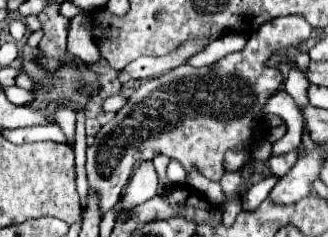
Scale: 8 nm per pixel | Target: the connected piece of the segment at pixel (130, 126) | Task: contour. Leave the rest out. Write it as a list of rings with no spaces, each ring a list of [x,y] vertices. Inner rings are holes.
[[[280,16],[252,32],[240,52],[228,54],[212,66],[192,68],[186,64],[140,84],[126,106],[110,124],[100,128],[94,144],[88,146],[86,174],[90,186],[98,190],[102,214],[118,202],[134,164],[156,154],[166,154],[184,166],[184,186],[190,186],[188,174],[192,168],[208,180],[220,180],[224,152],[252,136],[254,142],[264,136],[262,124],[254,122],[252,114],[282,86],[280,70],[268,68],[266,60],[280,48],[298,46],[310,32],[312,26],[302,16]]]

